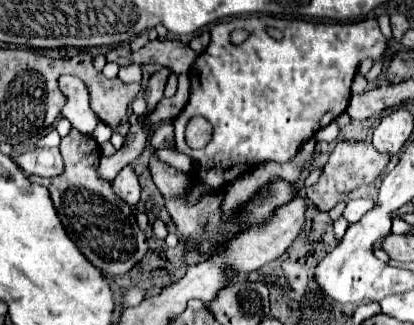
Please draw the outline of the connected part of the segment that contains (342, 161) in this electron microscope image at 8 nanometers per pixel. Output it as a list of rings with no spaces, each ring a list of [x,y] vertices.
[[[341,140],[333,148],[319,182],[307,190],[307,196],[317,206],[317,210],[329,212],[339,200],[347,198],[347,194],[351,190],[355,190],[355,188],[359,188],[363,184],[373,184],[379,178],[379,174],[387,168],[387,164],[389,164],[389,154],[377,152],[373,148],[373,144],[355,142],[355,140]]]

